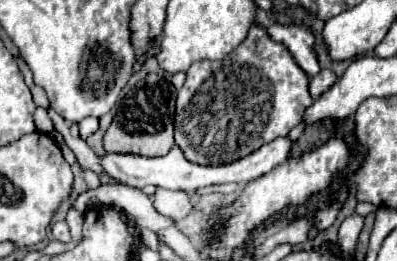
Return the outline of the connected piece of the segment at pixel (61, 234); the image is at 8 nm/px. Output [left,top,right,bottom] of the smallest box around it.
[51,220,71,242]

